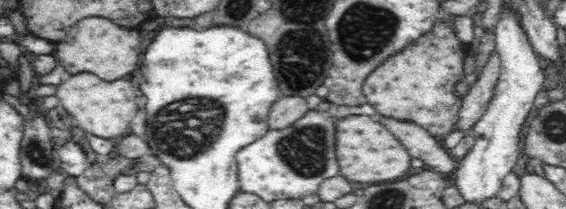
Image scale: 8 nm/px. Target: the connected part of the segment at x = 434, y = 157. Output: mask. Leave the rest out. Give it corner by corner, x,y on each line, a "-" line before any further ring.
380,116
378,120
404,144
404,148
408,148
414,158
422,160
430,170
446,175
458,165
444,149
441,138
430,134
419,124
386,116

